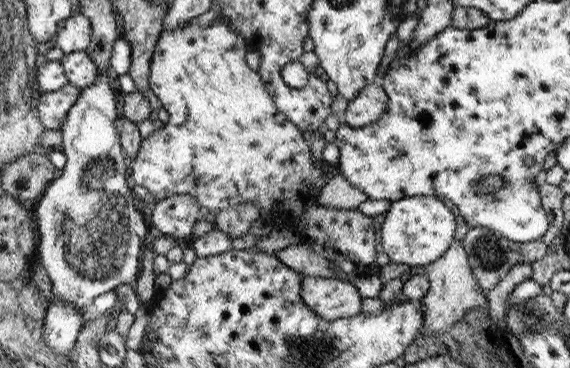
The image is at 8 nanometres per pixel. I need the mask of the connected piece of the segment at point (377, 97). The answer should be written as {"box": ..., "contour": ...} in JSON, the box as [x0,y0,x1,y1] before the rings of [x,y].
{"box":[345,82,387,127],"contour":[[[379,82],[363,87],[355,100],[347,104],[345,124],[352,127],[362,127],[377,122],[387,110],[387,93]]]}

